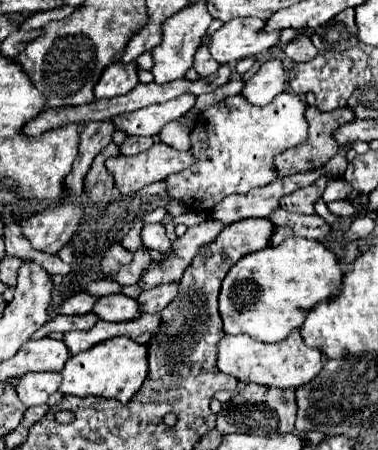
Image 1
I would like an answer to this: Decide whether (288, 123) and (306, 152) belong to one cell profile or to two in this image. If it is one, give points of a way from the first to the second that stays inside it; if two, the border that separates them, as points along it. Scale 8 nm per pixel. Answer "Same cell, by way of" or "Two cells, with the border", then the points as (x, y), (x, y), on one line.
Two cells, with the border (278, 178), (278, 168), (275, 167), (275, 159), (285, 151), (298, 147), (307, 140), (309, 124), (307, 123), (305, 113), (308, 107)

